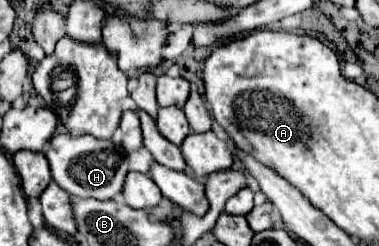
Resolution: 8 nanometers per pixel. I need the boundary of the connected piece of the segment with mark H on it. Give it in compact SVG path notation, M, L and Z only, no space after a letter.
M56 135L46 147L52 179L70 195L80 199L114 199L122 193L126 175L130 171L128 157L122 145L114 147L110 139L96 139L92 135Z

